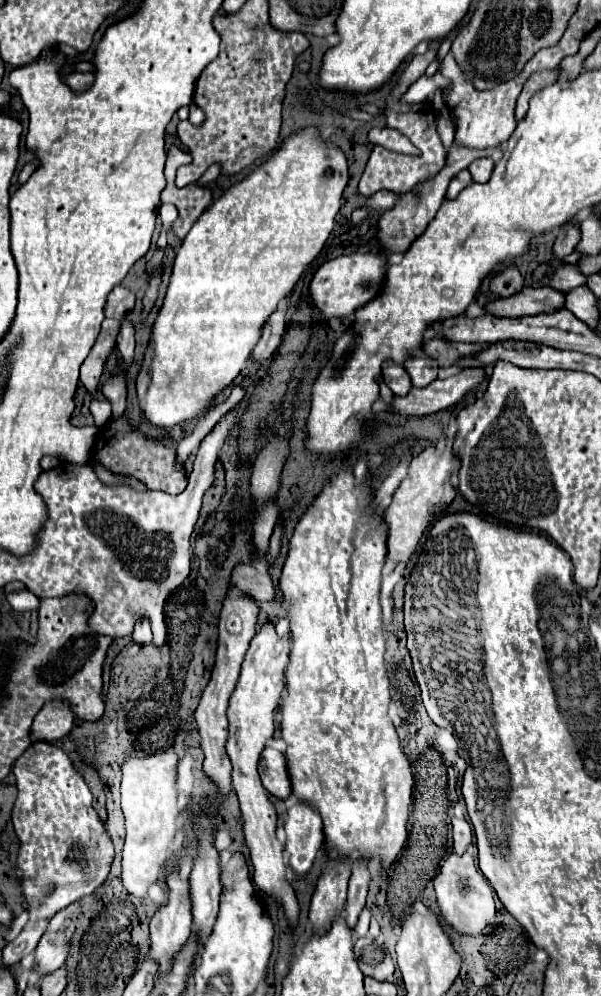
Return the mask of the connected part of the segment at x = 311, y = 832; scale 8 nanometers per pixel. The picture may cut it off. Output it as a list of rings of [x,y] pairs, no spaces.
[[[297,799],[297,803],[289,809],[289,819],[285,821],[285,849],[291,853],[291,867],[295,873],[307,873],[315,861],[317,851],[325,843],[323,821],[309,803]]]

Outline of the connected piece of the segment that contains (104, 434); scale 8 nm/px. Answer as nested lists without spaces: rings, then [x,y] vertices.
[[[125,417],[111,419],[103,427],[99,427],[99,433],[95,437],[91,459],[99,465],[103,465],[113,475],[125,475],[139,479],[147,489],[165,491],[171,495],[179,495],[187,487],[187,473],[183,465],[177,465],[177,451],[171,447],[165,447],[153,439],[149,439],[145,433],[131,429],[129,421]]]

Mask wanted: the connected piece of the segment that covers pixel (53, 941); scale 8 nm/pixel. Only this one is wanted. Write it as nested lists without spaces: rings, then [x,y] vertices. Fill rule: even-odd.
[[[63,929],[45,933],[35,949],[35,971],[39,977],[43,977],[45,973],[51,973],[53,969],[59,969],[65,959],[67,959],[67,951],[69,951],[69,937]]]

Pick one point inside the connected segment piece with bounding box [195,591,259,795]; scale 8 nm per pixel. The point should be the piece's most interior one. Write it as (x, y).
(238, 623)

